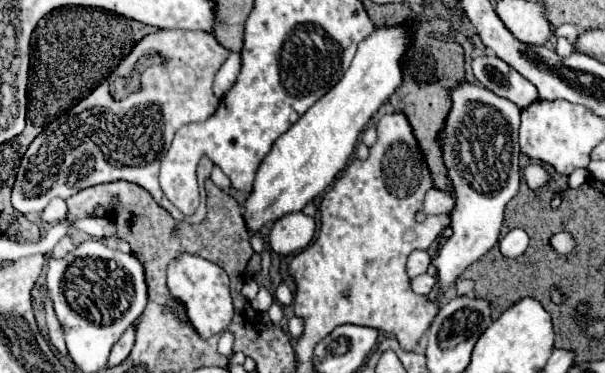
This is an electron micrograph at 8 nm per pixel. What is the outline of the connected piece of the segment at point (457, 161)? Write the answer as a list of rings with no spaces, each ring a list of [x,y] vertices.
[[[459,81],[451,89],[451,111],[437,137],[455,199],[451,209],[453,235],[435,257],[439,287],[445,293],[453,289],[457,277],[499,239],[503,209],[515,197],[521,179],[517,129],[519,109],[511,101],[499,99],[489,89],[469,81]]]

